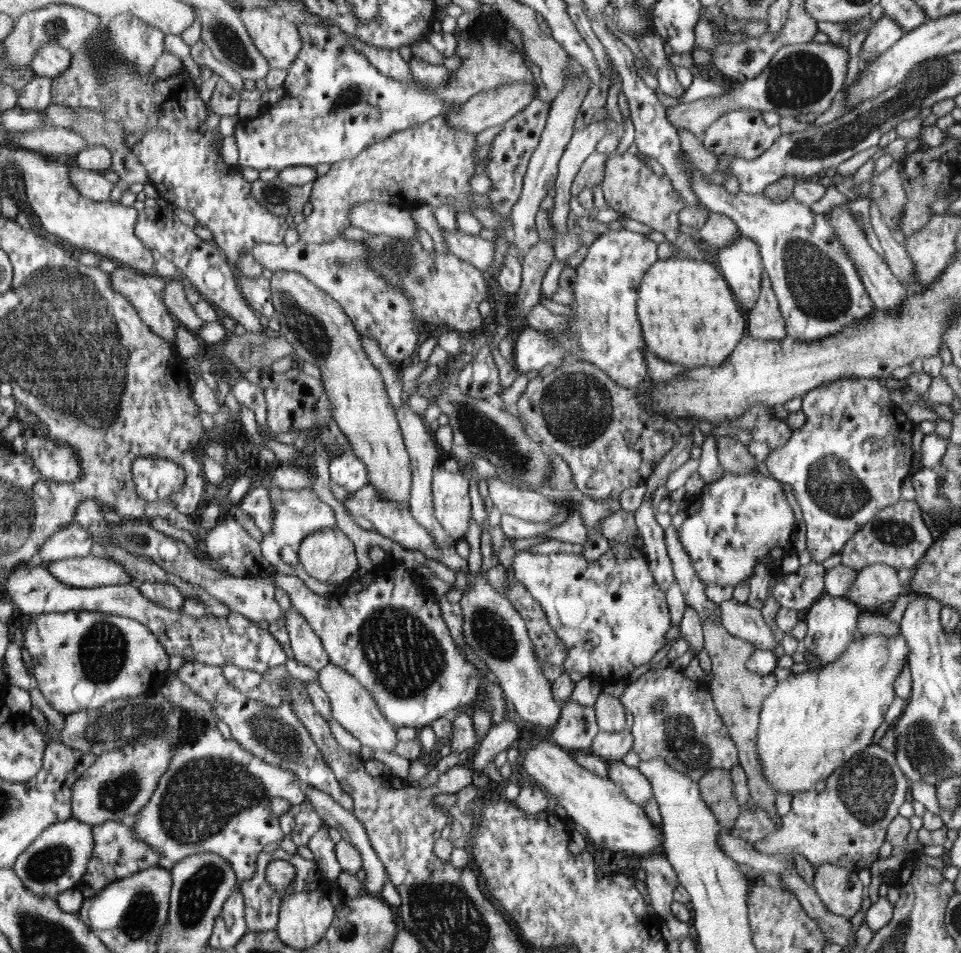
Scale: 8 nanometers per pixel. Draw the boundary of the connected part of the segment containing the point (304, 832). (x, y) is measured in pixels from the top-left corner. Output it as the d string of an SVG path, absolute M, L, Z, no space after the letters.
M309 800L292 805L291 810L279 818L279 825L298 847L308 844L323 824L323 818Z

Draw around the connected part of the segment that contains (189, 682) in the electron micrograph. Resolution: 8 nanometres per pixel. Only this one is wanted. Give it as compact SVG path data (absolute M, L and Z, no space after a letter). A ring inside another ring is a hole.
M185 660L184 665L175 674L186 686L190 686L198 696L202 696L212 705L217 718L230 728L232 737L245 749L272 766L293 772L304 784L330 794L335 802L350 811L353 798L350 798L344 786L335 777L331 765L316 746L311 731L300 722L294 707L288 702L284 702L284 706L272 708L265 702L251 699L247 691L242 691L224 678L221 666Z

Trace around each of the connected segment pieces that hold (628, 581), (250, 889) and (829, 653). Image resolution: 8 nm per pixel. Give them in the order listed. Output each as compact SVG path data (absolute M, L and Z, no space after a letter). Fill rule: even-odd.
M610 543L606 553L602 554L598 560L590 562L586 560L583 554L552 553L545 555L533 554L529 550L516 551L514 563L512 564L512 574L514 574L514 578L518 583L524 584L527 590L539 600L556 634L567 644L570 652L567 660L562 664L566 673L580 672L584 677L591 677L594 674L594 670L596 670L596 676L604 676L604 678L614 676L614 679L622 679L622 676L630 674L634 668L650 662L654 652L658 652L666 644L666 632L670 628L670 612L668 612L668 606L666 606L666 598L662 594L662 587L656 586L656 590L654 590L654 574L652 574L651 568L648 568L649 560L646 560L647 556L639 552L639 549L635 545Z
M260 852L256 858L255 876L239 881L240 891L244 895L248 932L275 930L278 925L280 892L271 888L266 880L266 867L269 861L269 853Z
M822 592L820 598L810 606L805 621L808 623L806 636L800 641L804 645L808 654L813 654L820 658L821 666L826 666L828 662L836 662L840 654L848 648L850 642L854 642L858 632L858 617L862 609L859 605L846 599L843 596L832 596L828 592Z

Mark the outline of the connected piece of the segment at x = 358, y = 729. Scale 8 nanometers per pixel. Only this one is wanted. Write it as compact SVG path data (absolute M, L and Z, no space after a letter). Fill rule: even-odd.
M329 663L319 671L318 684L330 698L331 716L337 720L352 736L358 738L362 745L374 750L387 750L394 752L399 744L396 736L396 726L379 710L378 703L370 691L359 679L348 674L347 670L340 666Z

